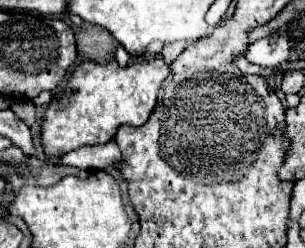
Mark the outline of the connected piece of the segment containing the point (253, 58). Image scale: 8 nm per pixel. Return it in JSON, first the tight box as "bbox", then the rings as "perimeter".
{"bbox":[245,31,289,67],"perimeter":[[[289,31],[281,33],[281,35],[269,35],[265,39],[259,39],[255,43],[251,43],[245,51],[245,57],[249,63],[253,65],[261,65],[261,67],[277,67],[281,63],[287,61],[287,53],[289,53]]]}

